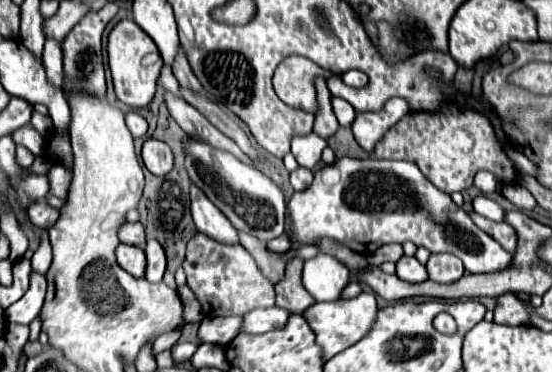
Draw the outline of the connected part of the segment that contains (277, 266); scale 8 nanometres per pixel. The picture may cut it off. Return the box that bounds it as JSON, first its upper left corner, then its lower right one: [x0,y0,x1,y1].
[239,232,287,284]

